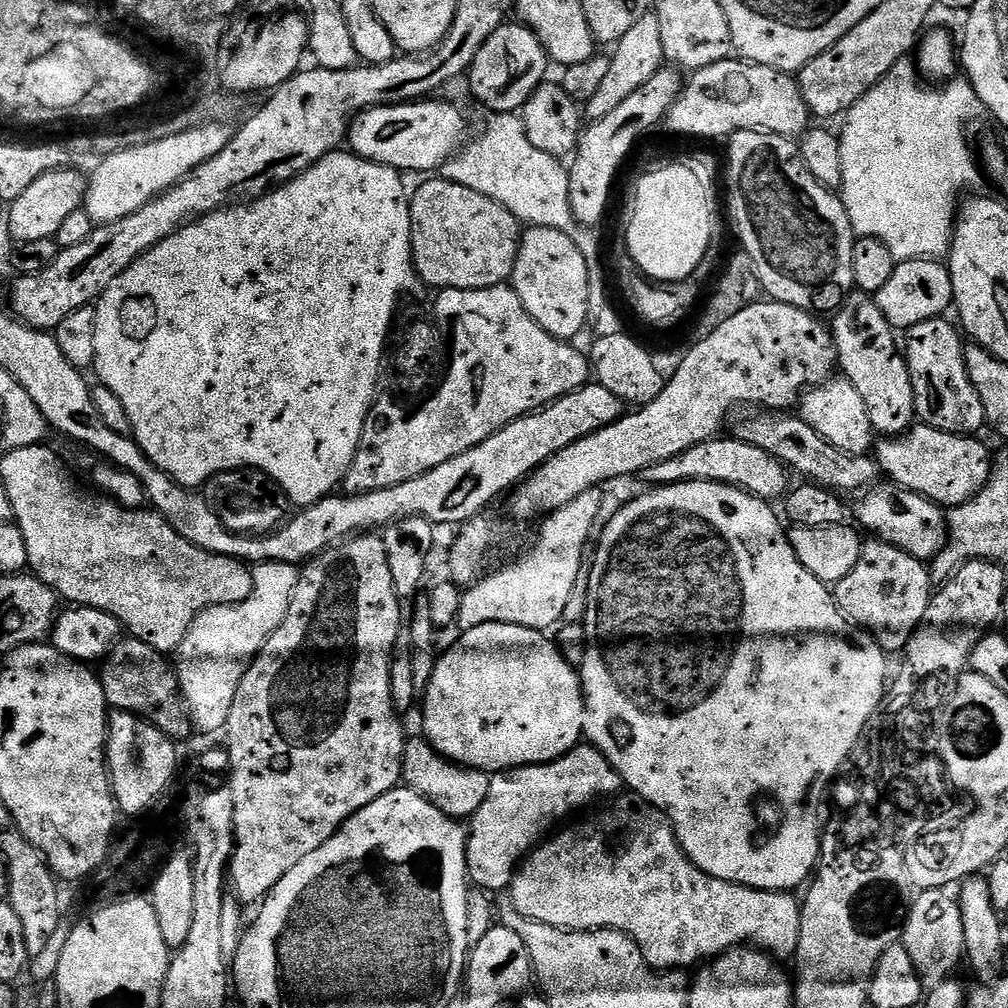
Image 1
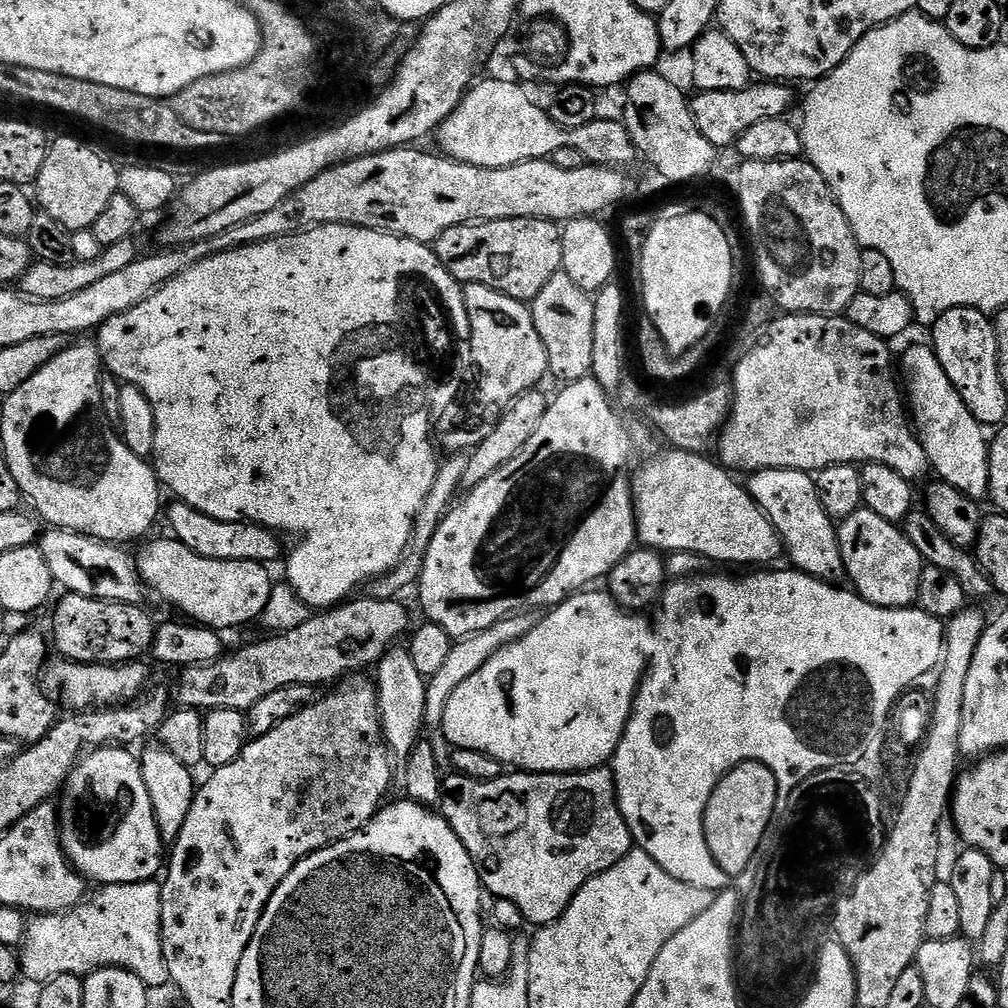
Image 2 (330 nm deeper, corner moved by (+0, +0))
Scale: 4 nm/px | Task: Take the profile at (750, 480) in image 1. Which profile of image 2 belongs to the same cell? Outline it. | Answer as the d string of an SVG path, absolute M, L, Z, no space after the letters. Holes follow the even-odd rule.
M781 468L758 470L747 477L746 487L759 508L767 512L768 521L783 540L787 559L792 559L791 567L795 571L825 582L835 581L835 576L843 573L844 563L836 537L837 525L826 514L818 498L813 473Z

